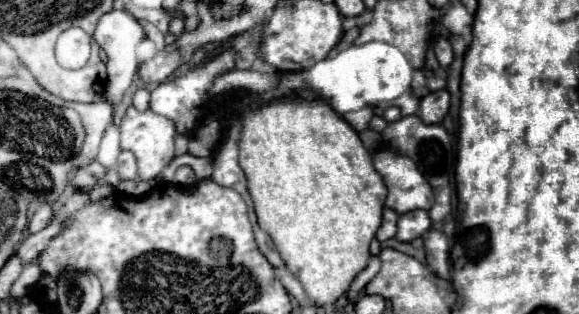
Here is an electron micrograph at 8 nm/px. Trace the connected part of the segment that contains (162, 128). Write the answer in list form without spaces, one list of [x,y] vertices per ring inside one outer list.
[[[130,107],[122,119],[120,135],[122,135],[120,147],[132,151],[138,159],[138,177],[140,179],[156,179],[162,173],[162,169],[170,163],[170,159],[176,155],[174,153],[174,137],[176,137],[174,121],[164,115],[152,113],[150,109],[140,113],[134,107]]]

